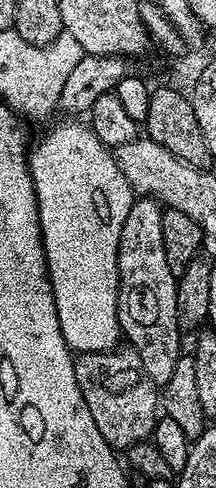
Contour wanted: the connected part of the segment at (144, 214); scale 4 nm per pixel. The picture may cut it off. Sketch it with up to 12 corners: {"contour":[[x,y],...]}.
{"contour":[[132,200],[119,244],[119,327],[145,375],[181,356],[164,206]]}

